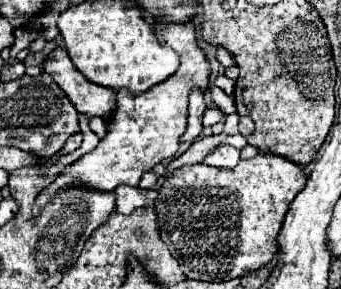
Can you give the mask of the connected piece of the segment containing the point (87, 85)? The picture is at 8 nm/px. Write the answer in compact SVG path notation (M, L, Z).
M57 46L45 60L45 72L53 76L53 80L63 88L69 100L75 104L77 112L87 118L101 116L105 122L115 112L115 92L111 88L101 88L91 84L71 62L65 48Z

